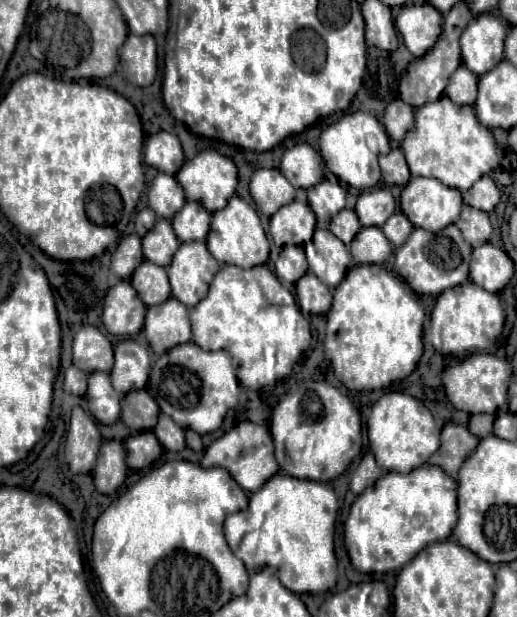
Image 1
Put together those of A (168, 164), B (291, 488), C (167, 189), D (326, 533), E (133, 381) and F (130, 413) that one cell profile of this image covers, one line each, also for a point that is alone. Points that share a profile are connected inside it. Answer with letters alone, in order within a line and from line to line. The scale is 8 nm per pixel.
A
B D
C
E
F

